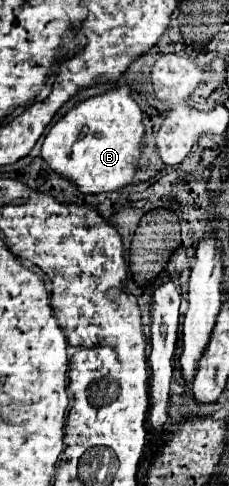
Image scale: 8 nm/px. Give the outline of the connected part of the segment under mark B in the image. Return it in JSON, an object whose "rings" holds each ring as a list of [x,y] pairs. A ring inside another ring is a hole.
{"rings":[[[124,83],[114,91],[78,101],[44,137],[42,159],[60,175],[72,179],[82,193],[118,191],[134,181],[144,125],[142,111]]]}

